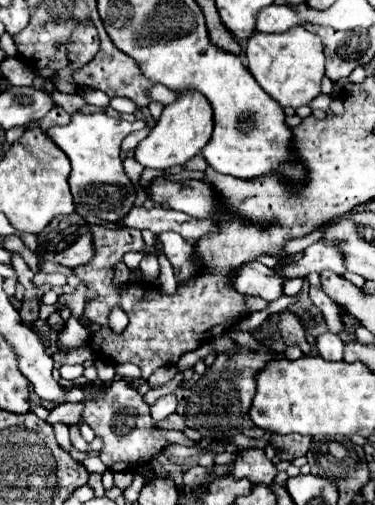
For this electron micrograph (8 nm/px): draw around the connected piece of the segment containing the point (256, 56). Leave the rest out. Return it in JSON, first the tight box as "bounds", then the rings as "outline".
{"bounds":[247,26,325,108],"outline":[[[293,26],[281,34],[261,34],[255,32],[247,40],[247,68],[259,86],[277,100],[283,108],[299,108],[309,104],[321,94],[321,80],[325,76],[325,54],[321,38],[307,32],[303,26]]]}

